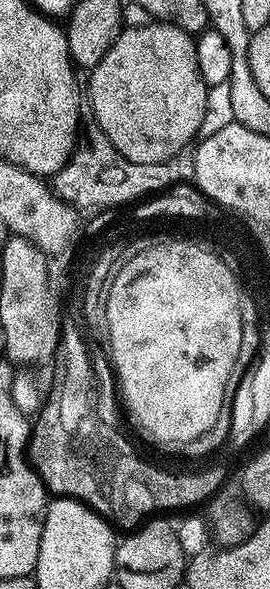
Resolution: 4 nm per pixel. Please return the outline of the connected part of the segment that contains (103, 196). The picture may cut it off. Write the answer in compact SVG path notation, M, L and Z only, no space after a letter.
M88 114L83 117L82 127L76 137L76 147L69 153L68 160L51 177L50 184L55 195L65 204L118 206L140 202L171 189L172 166L168 162L163 164L130 162L96 125L96 117Z

